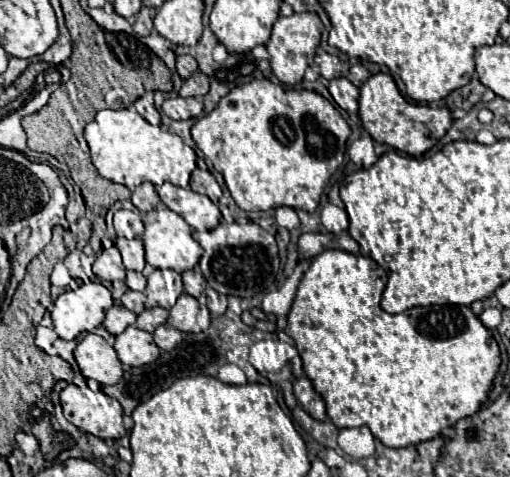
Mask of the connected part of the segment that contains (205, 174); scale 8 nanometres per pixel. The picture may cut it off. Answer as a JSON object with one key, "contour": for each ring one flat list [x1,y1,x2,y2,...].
{"contour":[[195,169,191,174,190,187,193,191,207,195,214,204,218,204,223,192,217,180,208,170]]}

